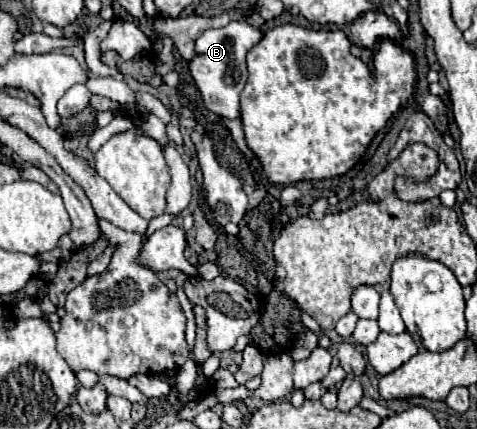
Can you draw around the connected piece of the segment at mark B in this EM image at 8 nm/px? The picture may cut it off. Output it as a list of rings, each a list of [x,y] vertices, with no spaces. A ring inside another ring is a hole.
[[[232,21],[226,27],[220,29],[208,29],[204,35],[196,41],[196,57],[190,61],[190,73],[202,93],[204,105],[208,111],[226,117],[236,119],[240,117],[240,105],[238,95],[244,89],[248,71],[246,71],[246,53],[262,39],[260,29],[244,23],[244,21]]]

